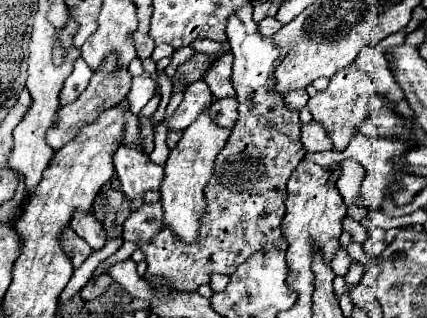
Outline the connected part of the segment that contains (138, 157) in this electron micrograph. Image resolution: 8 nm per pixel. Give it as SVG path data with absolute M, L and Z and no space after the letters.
M120 146L114 152L112 164L128 200L140 198L148 190L160 190L162 186L164 168L150 162L150 158L136 148Z

